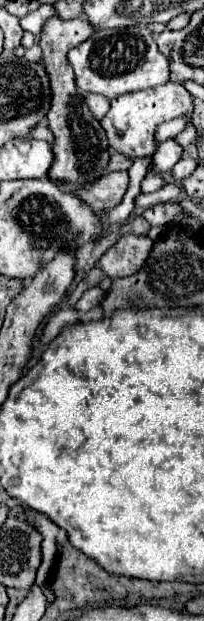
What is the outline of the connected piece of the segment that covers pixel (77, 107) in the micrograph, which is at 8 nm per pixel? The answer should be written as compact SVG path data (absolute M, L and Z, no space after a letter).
M78 16L74 20L62 20L62 18L50 18L40 34L40 48L44 54L44 66L50 76L50 88L52 88L52 108L48 112L50 130L54 132L54 164L48 172L50 178L60 182L80 182L88 184L102 174L106 174L108 164L108 140L106 132L102 132L100 122L96 122L88 110L88 106L82 102L84 94L74 84L74 72L68 62L68 52L76 46L80 46L90 34L94 34L94 26L86 16Z

